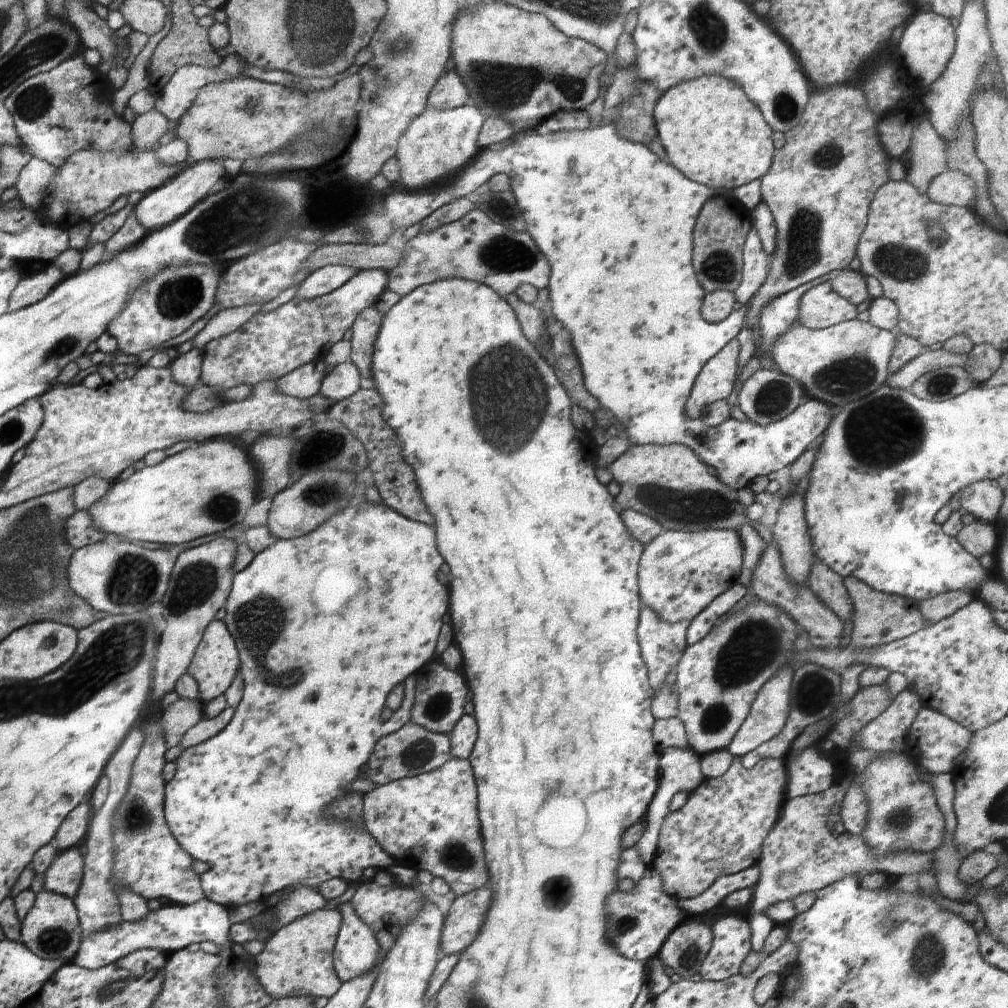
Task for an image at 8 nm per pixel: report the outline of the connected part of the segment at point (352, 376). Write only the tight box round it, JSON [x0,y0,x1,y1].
[320,360,360,402]

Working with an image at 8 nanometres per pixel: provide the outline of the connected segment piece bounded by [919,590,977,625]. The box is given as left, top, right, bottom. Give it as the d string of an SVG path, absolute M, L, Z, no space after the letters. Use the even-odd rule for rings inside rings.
M948 590L944 594L921 601L919 609L926 625L930 625L964 608L976 596L974 590Z

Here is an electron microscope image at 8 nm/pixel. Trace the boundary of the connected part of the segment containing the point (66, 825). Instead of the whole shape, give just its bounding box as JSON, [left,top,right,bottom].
[54,801,92,851]

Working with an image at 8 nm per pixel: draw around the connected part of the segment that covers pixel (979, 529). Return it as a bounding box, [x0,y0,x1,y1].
[954,519,1000,559]

